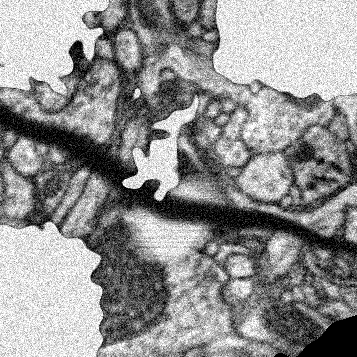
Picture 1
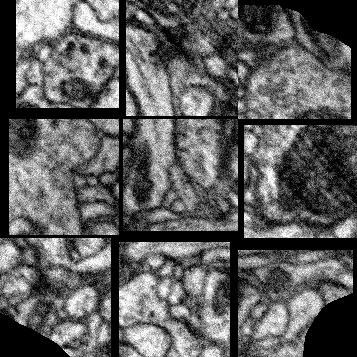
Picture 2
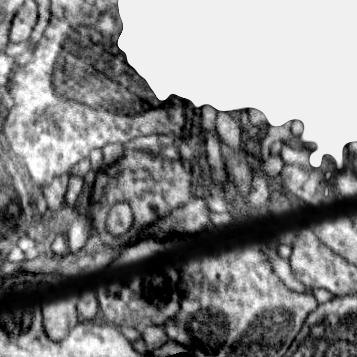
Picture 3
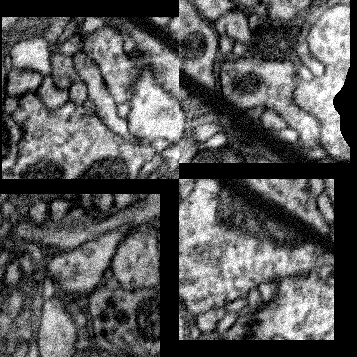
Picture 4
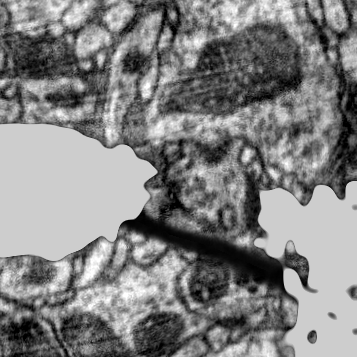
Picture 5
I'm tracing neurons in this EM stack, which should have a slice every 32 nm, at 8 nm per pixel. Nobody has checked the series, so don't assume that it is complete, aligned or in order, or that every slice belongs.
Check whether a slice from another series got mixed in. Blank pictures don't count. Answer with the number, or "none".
none

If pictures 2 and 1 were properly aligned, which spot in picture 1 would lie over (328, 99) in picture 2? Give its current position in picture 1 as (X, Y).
(161, 329)

